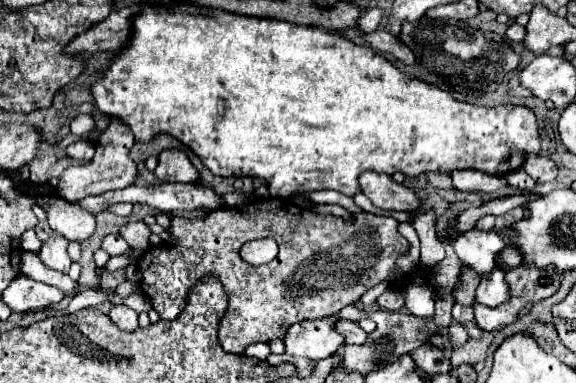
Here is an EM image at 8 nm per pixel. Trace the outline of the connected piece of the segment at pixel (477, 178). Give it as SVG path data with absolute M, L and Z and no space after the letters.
M457 170L451 174L453 186L463 192L499 192L501 188L509 186L505 178L489 176L477 170Z

